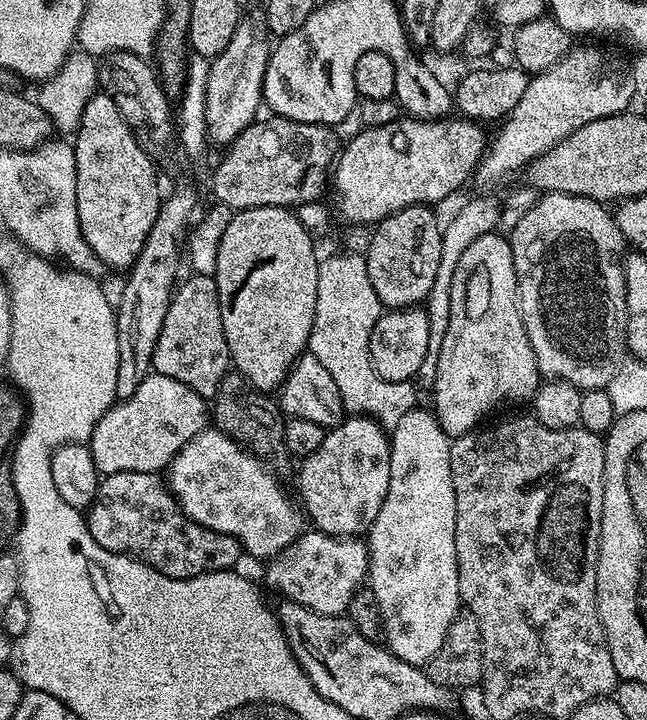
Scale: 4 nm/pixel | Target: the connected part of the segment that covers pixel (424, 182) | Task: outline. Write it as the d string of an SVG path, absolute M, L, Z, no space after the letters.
M397 118L388 125L361 127L361 132L339 149L330 173L330 192L336 195L334 212L348 224L375 225L390 214L415 204L436 206L439 200L452 196L474 173L483 158L486 149L486 137L479 123L463 118L445 118L443 120L418 120L415 118Z

